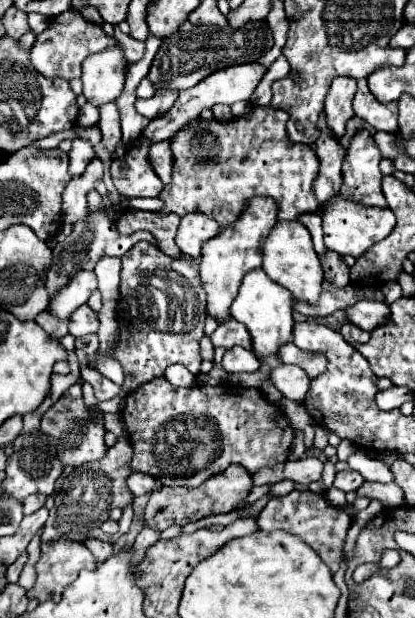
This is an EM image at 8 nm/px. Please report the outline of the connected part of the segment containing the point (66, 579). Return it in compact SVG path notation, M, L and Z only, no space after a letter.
M70 540L42 544L42 554L36 564L38 578L28 596L38 598L38 602L60 602L62 592L76 580L82 568L96 568L96 560L90 556L90 550L84 544Z

